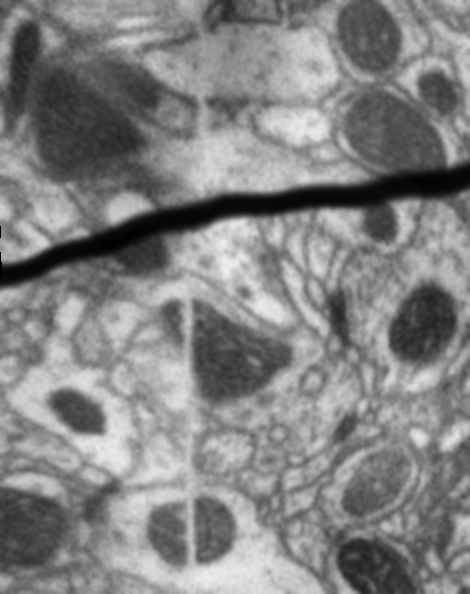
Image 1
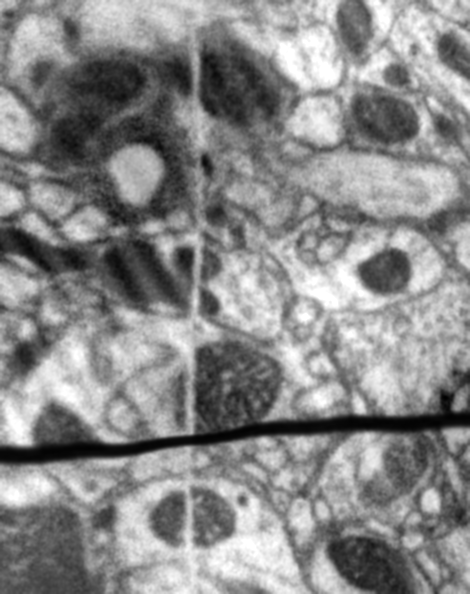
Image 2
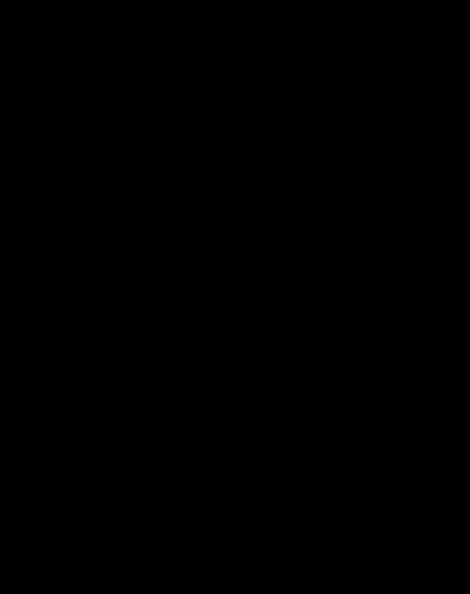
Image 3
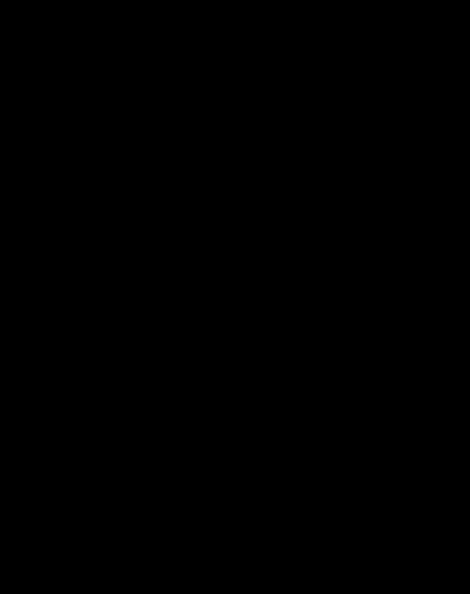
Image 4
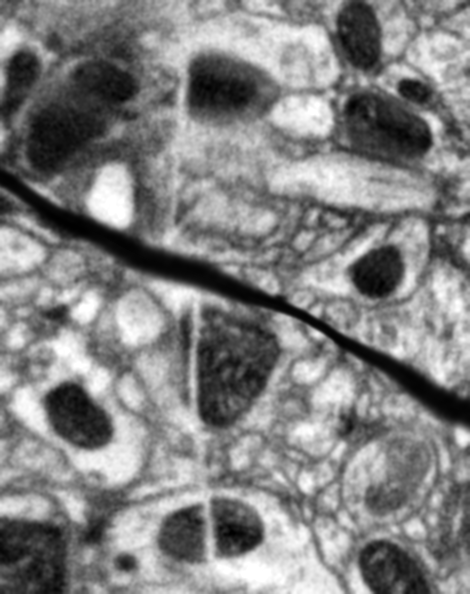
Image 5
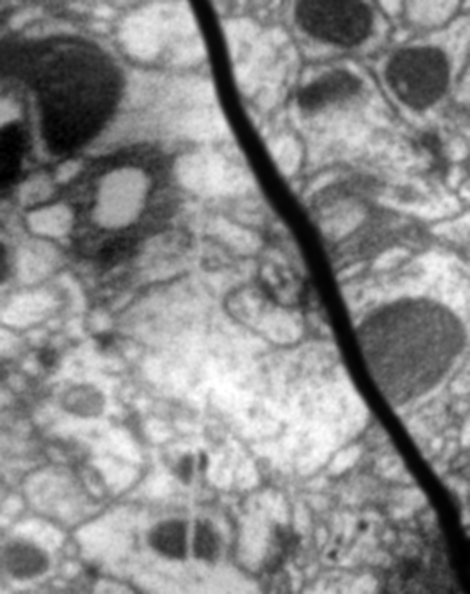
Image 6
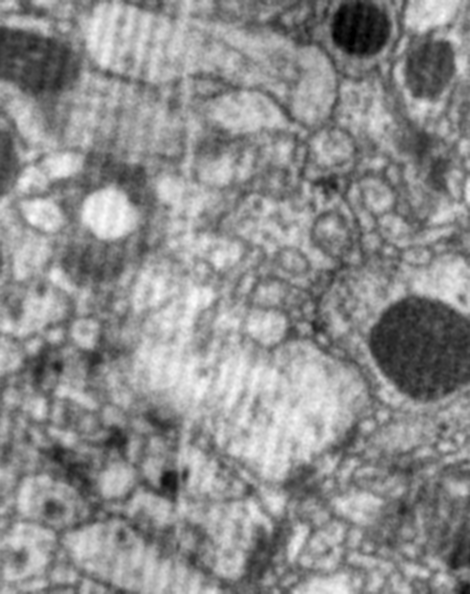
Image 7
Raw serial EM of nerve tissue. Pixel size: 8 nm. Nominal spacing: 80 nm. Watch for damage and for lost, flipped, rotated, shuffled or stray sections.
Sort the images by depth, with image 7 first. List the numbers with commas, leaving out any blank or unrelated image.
7, 6, 1, 5, 2

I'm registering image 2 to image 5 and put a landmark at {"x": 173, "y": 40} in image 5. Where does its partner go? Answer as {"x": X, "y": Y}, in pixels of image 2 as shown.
{"x": 184, "y": 34}

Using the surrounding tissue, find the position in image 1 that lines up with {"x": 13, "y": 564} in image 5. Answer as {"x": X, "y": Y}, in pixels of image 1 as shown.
{"x": 23, "y": 528}

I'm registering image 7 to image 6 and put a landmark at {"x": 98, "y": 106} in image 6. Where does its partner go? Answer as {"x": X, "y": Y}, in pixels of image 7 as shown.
{"x": 79, "y": 108}

